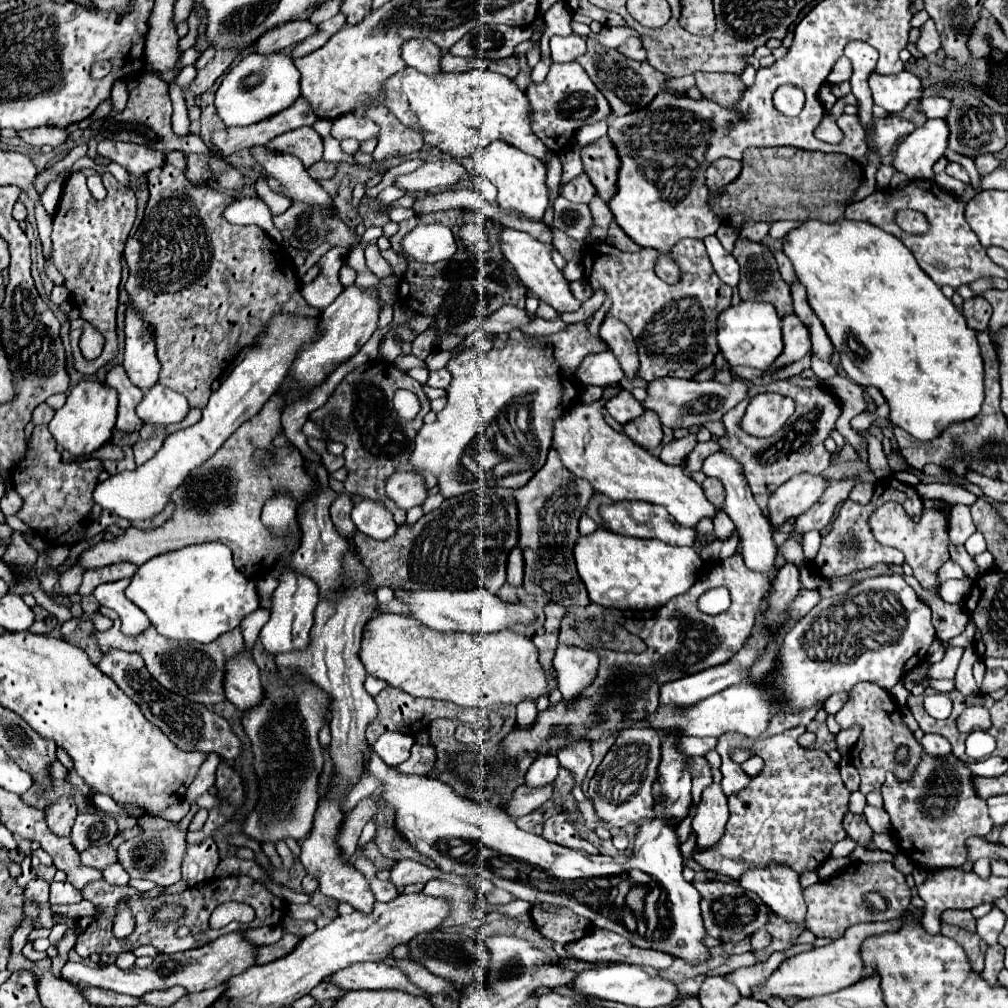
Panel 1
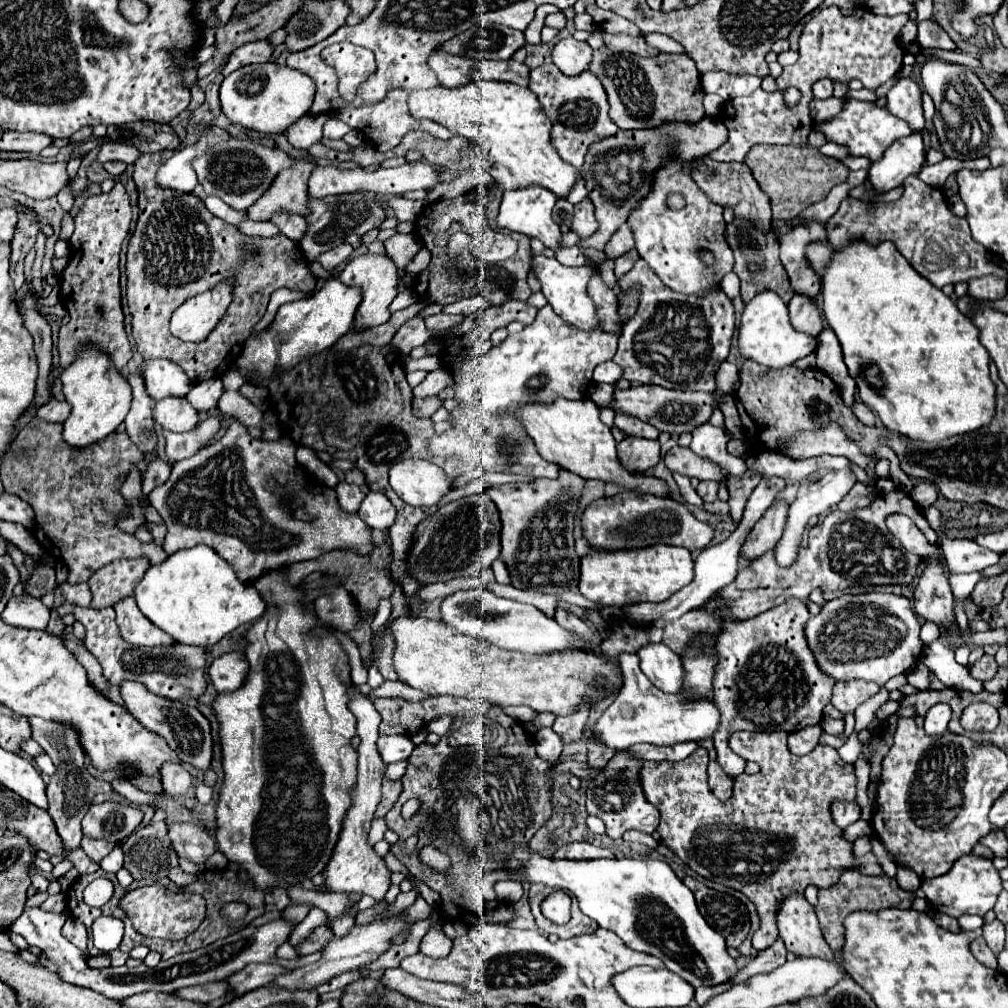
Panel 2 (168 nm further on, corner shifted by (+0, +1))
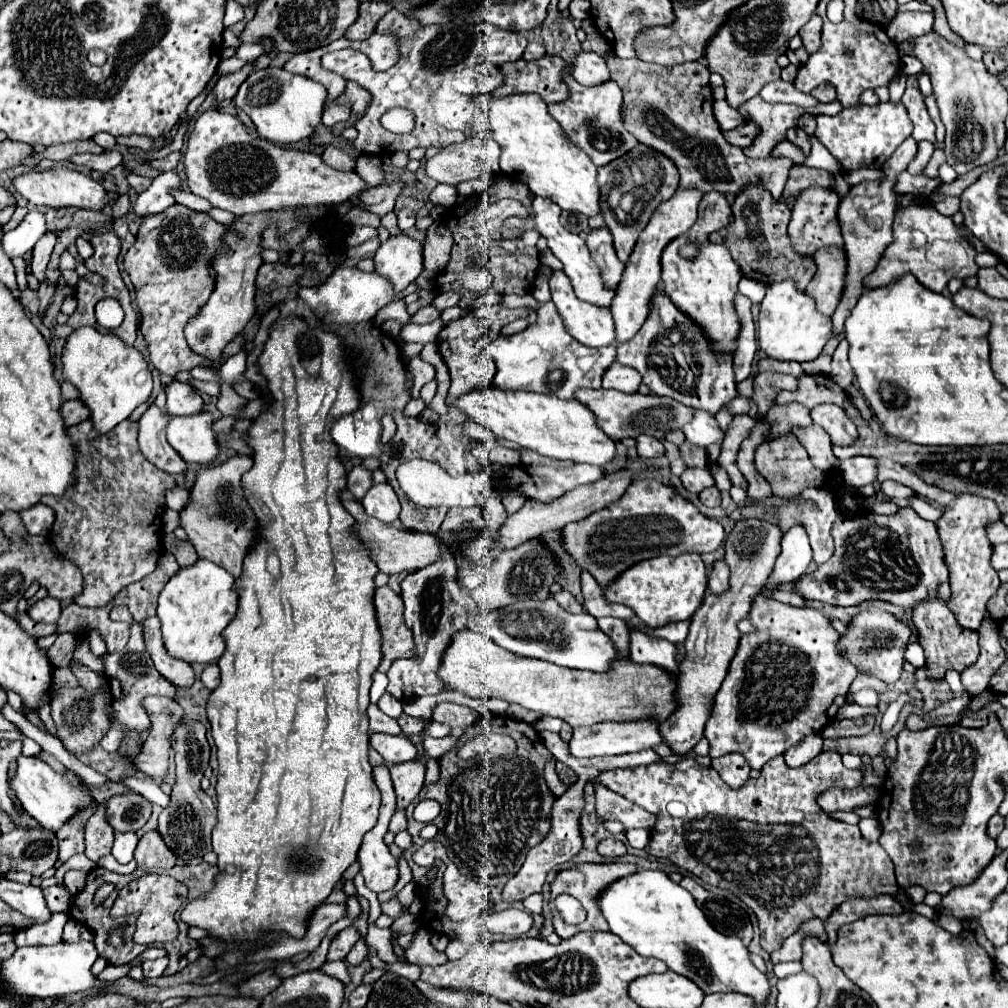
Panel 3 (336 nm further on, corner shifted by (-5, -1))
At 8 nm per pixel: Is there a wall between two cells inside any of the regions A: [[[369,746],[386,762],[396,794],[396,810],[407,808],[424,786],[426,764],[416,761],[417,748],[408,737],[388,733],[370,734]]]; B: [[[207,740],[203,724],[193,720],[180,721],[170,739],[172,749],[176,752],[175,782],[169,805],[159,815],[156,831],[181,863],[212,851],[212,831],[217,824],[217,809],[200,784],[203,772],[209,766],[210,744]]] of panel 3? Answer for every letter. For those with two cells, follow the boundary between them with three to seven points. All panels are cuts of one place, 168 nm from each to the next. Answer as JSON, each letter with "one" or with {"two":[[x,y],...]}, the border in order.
{"A":{"two":[[415,760],[407,760],[388,766]]},"B":"one"}

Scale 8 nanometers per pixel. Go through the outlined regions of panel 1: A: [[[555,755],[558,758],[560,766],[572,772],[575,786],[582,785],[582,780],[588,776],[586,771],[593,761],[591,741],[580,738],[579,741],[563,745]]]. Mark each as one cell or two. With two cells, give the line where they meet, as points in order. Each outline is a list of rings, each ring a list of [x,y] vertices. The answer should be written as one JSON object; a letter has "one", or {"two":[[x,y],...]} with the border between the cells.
{"A":"one"}

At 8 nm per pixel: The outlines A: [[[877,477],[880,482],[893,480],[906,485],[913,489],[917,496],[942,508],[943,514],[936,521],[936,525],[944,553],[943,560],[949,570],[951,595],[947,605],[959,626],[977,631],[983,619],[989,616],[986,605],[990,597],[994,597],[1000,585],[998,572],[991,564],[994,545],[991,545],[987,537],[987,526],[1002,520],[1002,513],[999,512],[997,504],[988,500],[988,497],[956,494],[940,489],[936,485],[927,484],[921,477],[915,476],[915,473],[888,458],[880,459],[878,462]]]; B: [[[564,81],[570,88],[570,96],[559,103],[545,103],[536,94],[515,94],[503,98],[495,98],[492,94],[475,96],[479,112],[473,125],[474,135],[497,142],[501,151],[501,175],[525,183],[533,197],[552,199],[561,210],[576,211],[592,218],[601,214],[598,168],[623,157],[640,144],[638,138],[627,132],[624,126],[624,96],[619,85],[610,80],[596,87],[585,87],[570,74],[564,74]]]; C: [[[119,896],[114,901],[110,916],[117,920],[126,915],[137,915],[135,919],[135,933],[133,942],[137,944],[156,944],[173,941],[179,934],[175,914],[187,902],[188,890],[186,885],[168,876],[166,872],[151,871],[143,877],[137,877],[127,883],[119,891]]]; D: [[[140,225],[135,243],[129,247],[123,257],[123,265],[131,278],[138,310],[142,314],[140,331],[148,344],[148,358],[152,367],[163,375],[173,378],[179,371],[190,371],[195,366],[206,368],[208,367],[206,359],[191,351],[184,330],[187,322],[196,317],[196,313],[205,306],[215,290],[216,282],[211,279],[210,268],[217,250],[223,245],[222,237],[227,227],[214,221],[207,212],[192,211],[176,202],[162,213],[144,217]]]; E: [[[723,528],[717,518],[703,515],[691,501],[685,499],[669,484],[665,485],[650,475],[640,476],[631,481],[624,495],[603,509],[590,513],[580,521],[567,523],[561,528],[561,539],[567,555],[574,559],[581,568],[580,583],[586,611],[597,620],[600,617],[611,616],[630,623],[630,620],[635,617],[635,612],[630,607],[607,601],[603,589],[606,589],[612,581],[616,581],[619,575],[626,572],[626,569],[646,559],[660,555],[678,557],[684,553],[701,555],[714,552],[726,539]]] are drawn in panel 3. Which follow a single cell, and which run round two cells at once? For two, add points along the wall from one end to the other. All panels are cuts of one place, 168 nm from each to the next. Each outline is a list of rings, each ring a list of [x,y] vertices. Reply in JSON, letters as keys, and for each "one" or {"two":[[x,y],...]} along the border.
{"A":"one","B":{"two":[[548,104],[548,112],[558,122],[568,138],[588,156],[597,168]]},"C":"one","D":"one","E":{"two":[[582,572],[587,571],[602,589]]}}

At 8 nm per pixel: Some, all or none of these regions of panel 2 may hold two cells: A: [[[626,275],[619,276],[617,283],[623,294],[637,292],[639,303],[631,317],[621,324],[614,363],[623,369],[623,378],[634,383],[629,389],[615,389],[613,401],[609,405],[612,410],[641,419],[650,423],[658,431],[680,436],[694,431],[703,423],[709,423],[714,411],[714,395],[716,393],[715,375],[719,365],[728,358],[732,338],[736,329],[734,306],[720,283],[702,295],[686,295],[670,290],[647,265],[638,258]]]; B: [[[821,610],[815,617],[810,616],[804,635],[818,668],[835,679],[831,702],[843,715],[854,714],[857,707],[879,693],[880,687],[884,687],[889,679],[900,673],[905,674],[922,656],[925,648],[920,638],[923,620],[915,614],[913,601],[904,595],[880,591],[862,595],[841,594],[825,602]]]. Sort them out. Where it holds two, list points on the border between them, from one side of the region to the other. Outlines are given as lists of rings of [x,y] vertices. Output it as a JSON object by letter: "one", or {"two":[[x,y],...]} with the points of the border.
{"A":{"two":[[634,384],[651,383],[666,388],[690,388],[692,390],[715,392]]},"B":{"two":[[835,682],[839,680],[860,679],[873,681],[880,686]]}}

